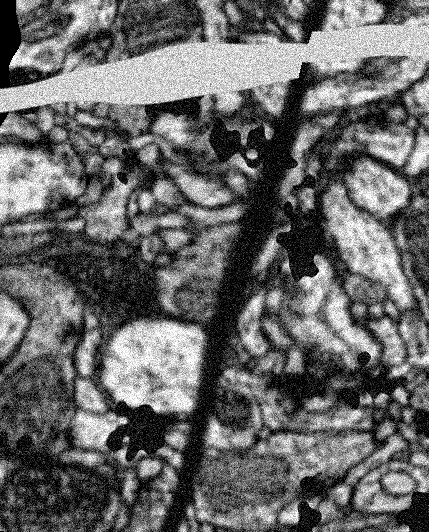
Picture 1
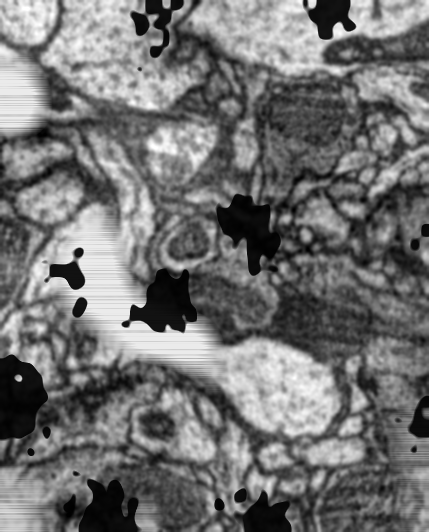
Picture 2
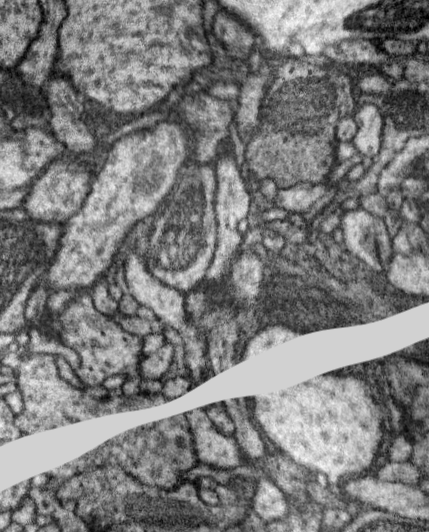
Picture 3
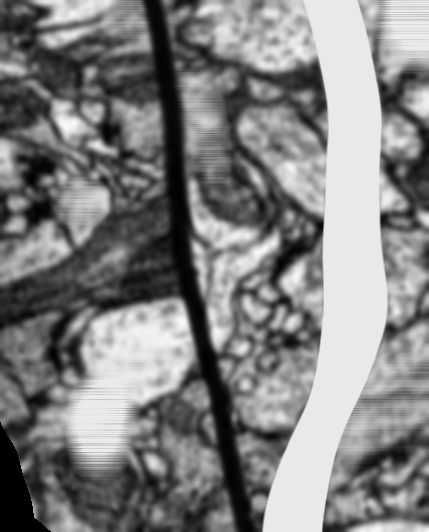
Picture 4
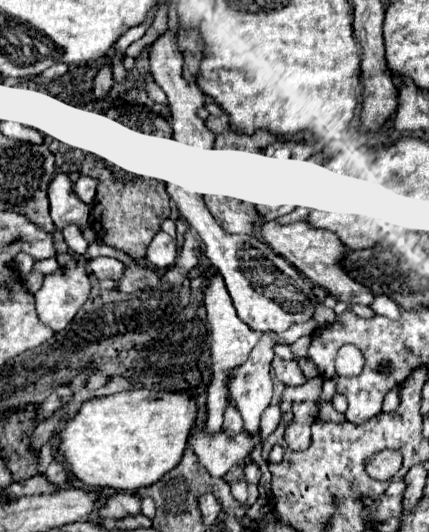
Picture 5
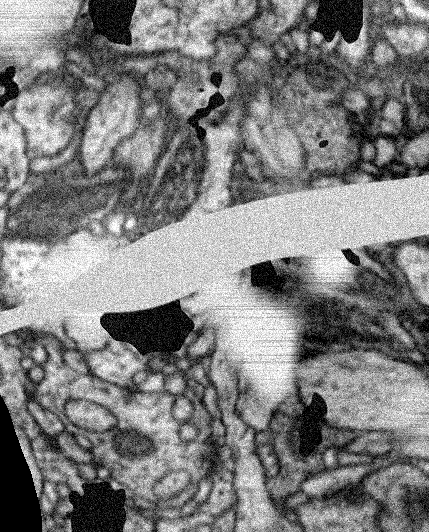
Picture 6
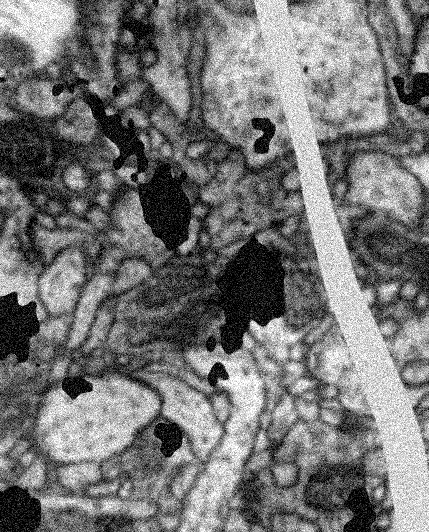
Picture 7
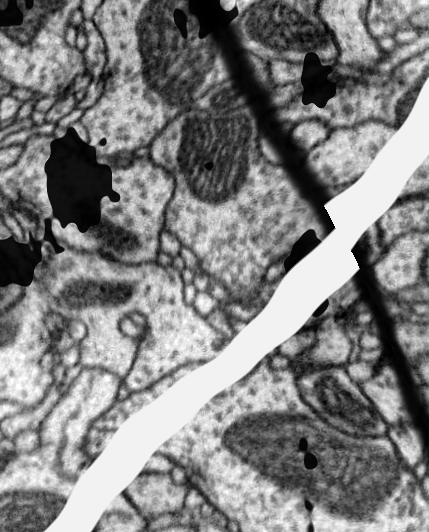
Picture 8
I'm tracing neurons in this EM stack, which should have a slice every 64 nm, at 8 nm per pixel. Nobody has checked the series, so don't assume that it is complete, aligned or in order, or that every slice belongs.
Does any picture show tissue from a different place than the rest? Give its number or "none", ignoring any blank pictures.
8

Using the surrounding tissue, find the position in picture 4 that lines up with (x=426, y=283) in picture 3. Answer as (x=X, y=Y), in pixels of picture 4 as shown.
(x=35, y=259)

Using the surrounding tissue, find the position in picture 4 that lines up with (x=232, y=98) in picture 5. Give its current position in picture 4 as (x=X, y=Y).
(x=213, y=47)

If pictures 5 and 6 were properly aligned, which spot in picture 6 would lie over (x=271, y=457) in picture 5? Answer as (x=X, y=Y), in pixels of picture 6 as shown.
(x=207, y=425)

